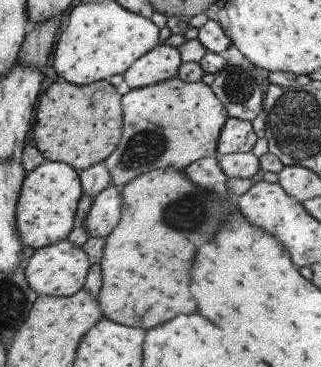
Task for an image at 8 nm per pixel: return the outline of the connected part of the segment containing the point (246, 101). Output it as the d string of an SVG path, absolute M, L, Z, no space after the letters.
M226 64L214 77L213 93L223 103L229 118L252 122L262 115L264 84L256 81L246 68Z

